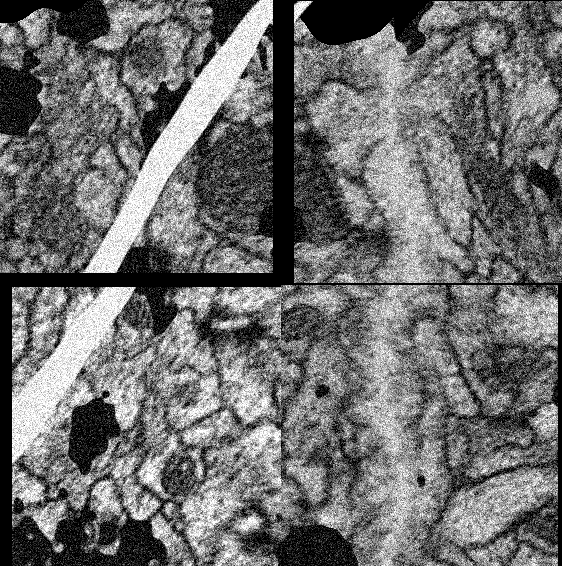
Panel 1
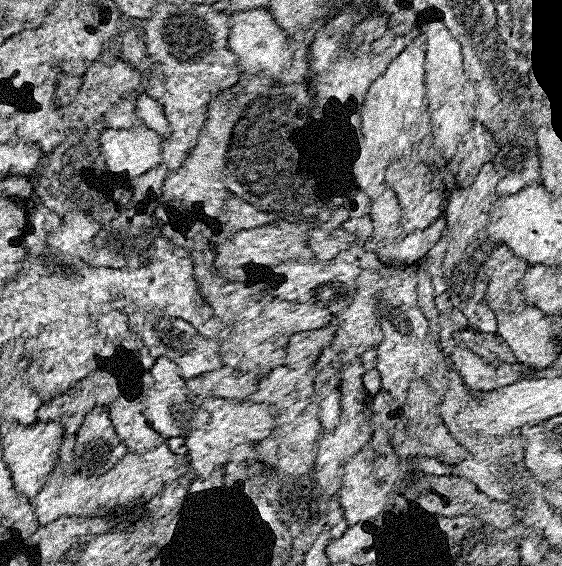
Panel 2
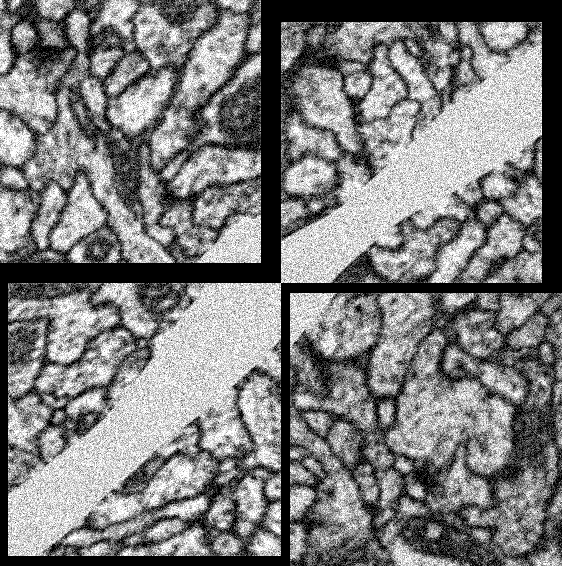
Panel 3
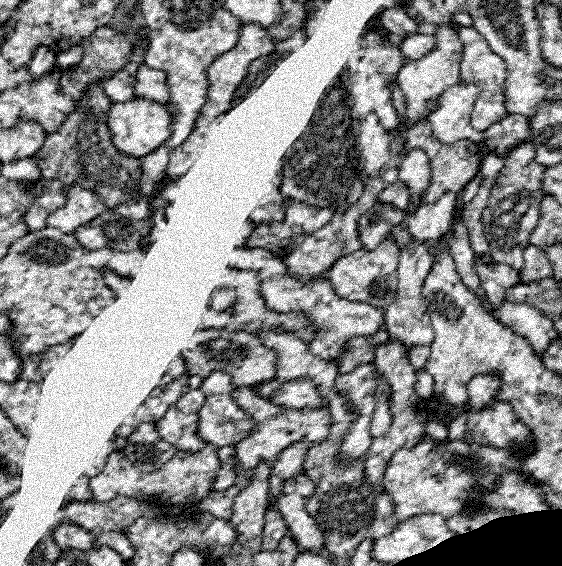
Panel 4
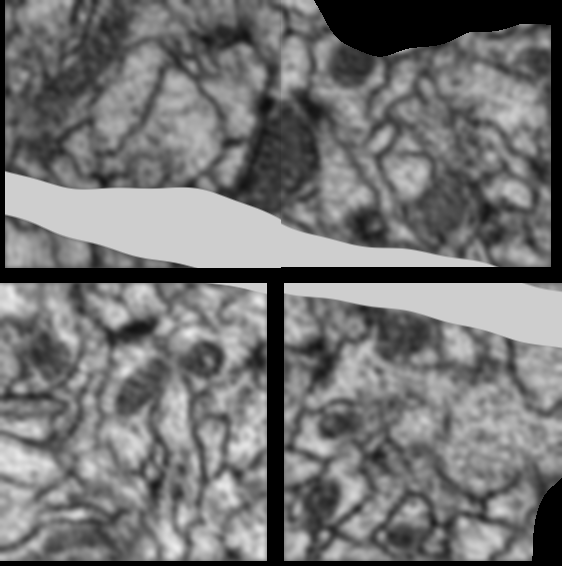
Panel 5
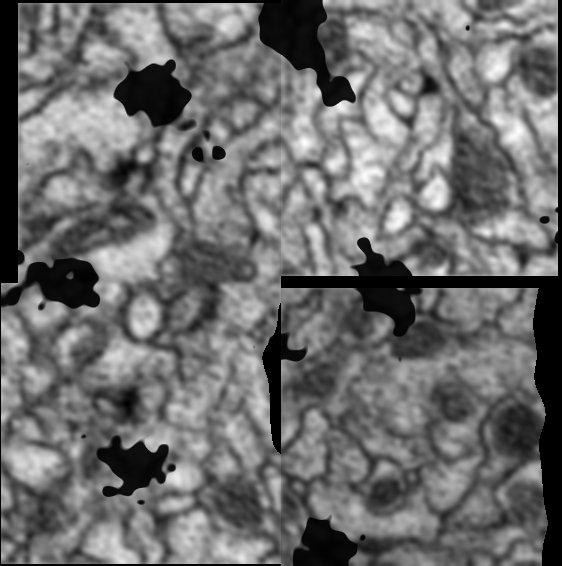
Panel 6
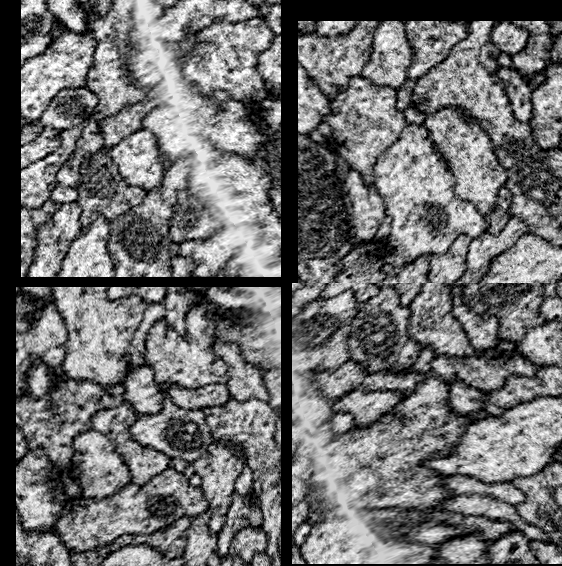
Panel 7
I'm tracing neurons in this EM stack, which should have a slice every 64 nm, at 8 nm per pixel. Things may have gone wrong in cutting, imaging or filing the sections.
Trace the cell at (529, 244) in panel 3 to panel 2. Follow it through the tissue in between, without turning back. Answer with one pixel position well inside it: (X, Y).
(515, 156)

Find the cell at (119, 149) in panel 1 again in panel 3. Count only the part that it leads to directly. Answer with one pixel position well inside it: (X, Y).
(130, 68)

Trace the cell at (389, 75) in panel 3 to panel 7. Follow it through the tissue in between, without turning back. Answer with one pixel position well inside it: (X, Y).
(418, 189)

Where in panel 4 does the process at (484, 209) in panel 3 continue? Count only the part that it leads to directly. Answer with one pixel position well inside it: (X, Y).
(503, 135)

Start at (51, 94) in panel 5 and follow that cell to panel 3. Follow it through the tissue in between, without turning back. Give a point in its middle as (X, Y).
(436, 36)

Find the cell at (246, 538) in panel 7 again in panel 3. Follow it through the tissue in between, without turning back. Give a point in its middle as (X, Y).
(265, 546)

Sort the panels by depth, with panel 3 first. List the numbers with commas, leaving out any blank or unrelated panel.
3, 6, 4, 2, 5, 1, 7

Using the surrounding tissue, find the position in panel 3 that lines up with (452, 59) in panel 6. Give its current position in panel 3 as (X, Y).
(300, 36)

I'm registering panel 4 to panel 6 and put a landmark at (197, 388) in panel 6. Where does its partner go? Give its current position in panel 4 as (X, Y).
(1, 43)

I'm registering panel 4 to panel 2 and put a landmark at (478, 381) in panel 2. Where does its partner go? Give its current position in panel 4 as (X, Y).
(550, 345)

